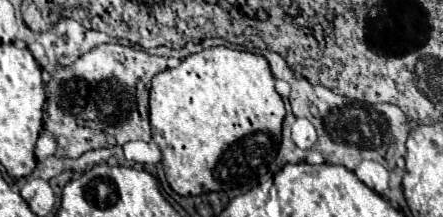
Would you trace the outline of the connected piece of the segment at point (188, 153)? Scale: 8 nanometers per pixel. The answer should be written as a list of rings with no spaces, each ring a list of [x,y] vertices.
[[[209,47],[193,53],[175,69],[165,69],[153,77],[149,91],[149,121],[153,141],[163,153],[163,171],[171,189],[179,195],[201,195],[205,191],[249,191],[269,175],[269,163],[281,145],[281,123],[285,107],[275,91],[275,77],[263,55]]]

